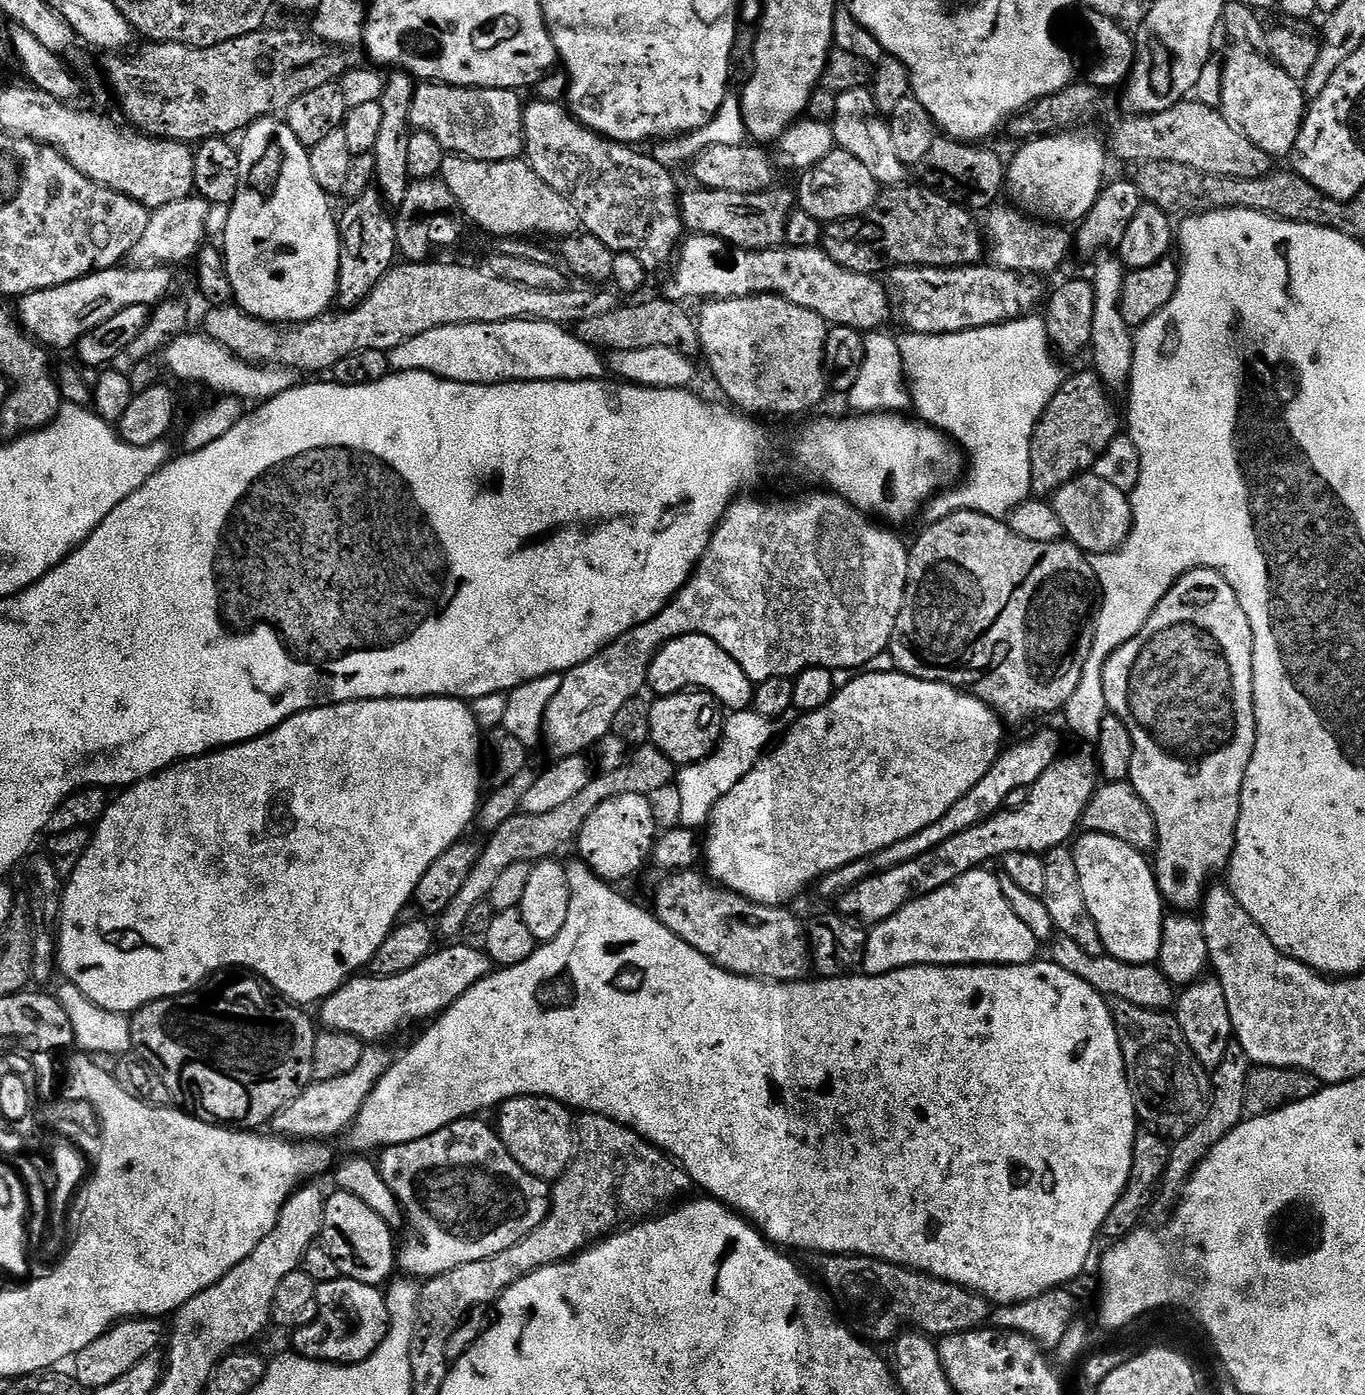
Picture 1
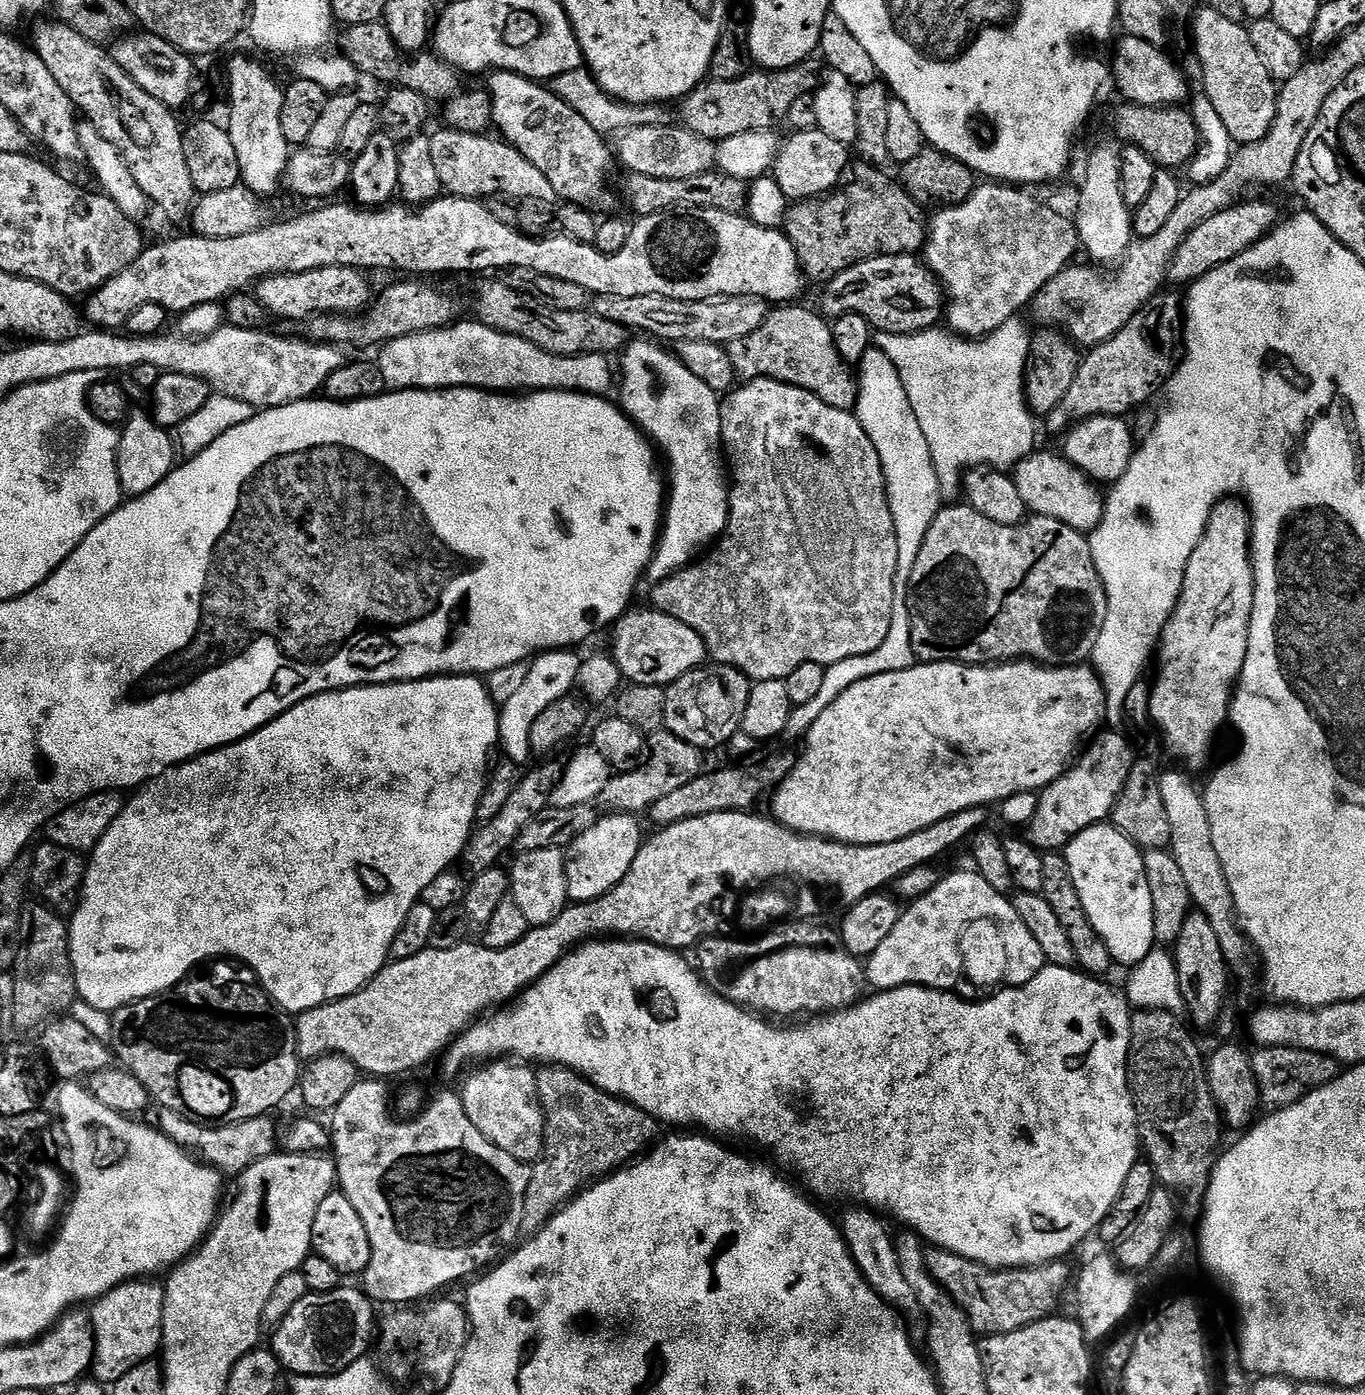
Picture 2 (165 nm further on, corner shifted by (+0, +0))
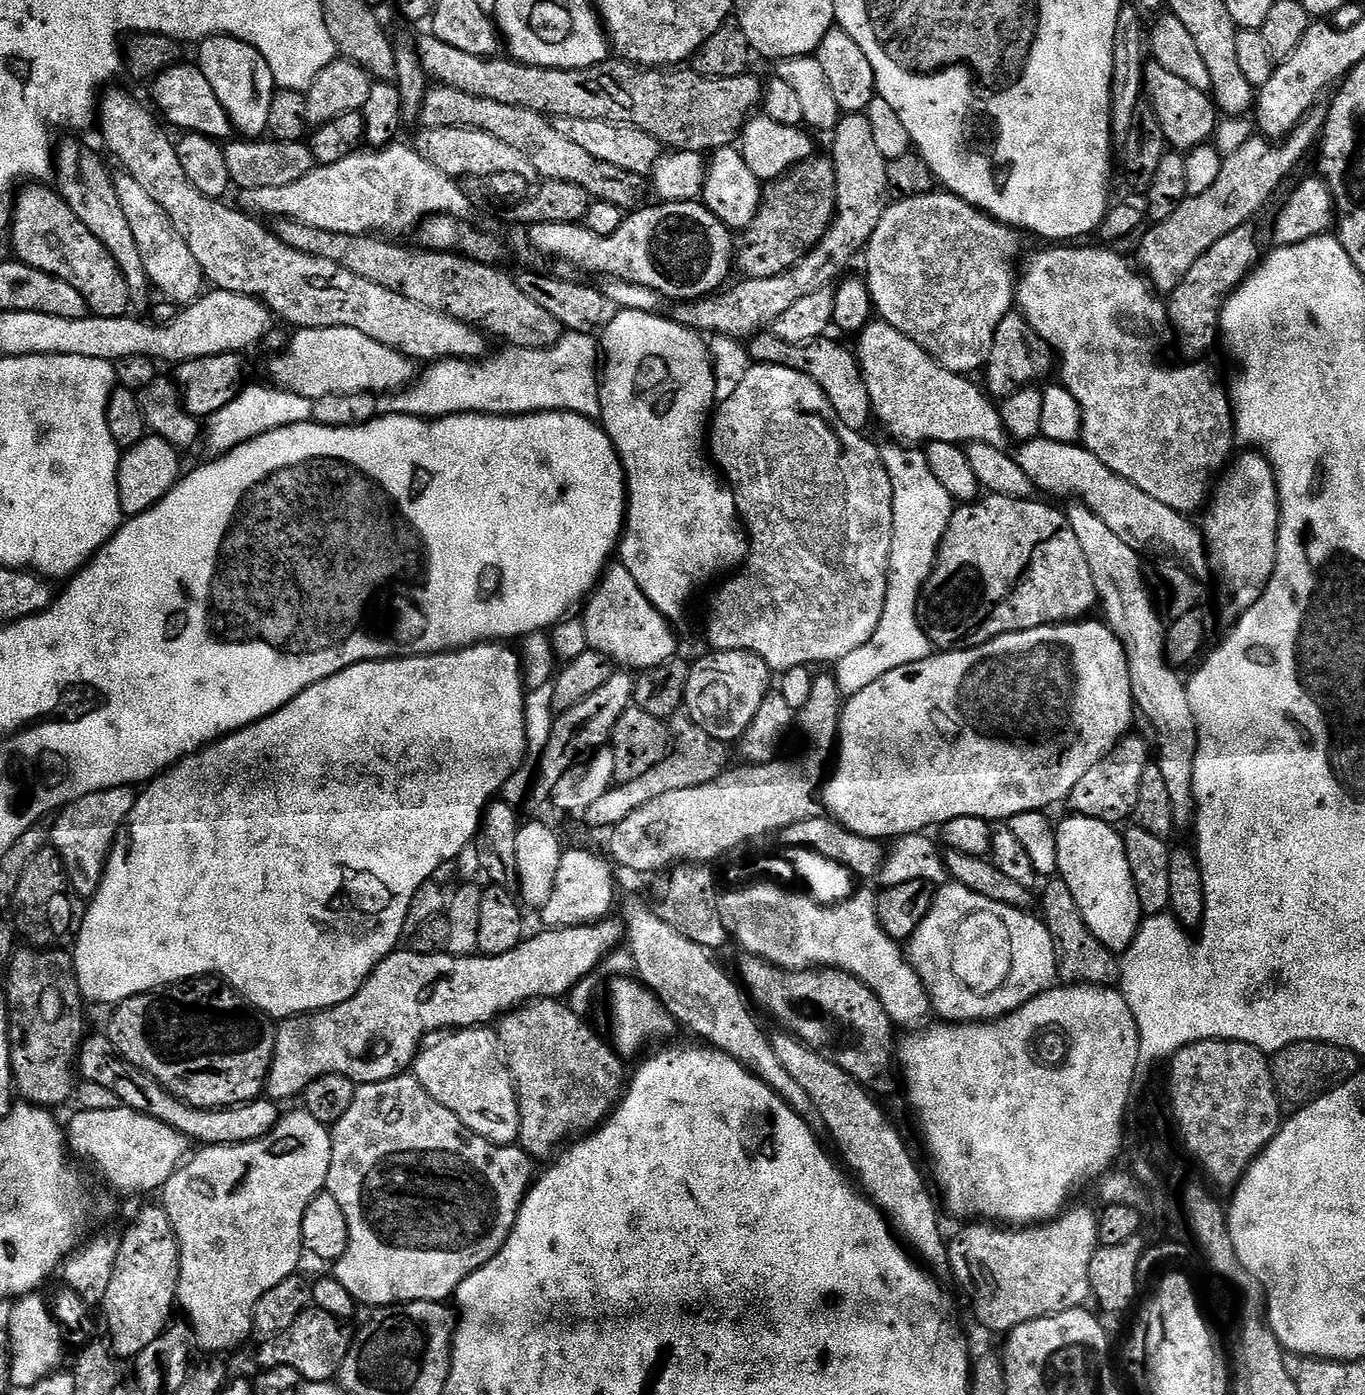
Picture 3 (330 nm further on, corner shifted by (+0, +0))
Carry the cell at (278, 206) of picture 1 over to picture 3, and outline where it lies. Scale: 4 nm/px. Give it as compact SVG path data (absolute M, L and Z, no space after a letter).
M210 36L199 48L198 66L206 74L206 82L210 82L214 94L218 94L218 102L222 102L233 129L244 138L263 137L270 122L270 104L278 91L266 58L254 46L233 36Z

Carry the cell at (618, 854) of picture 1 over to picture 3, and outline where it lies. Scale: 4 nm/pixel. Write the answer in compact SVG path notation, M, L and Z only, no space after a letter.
M569 847L565 851L558 866L558 878L554 878L554 891L550 894L550 902L546 902L542 909L545 929L594 924L611 913L608 911L616 900L616 880L612 877L613 865L601 856L595 856L584 848Z

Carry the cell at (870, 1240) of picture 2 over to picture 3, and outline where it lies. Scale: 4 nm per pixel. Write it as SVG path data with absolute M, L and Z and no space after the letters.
M640 900L625 902L622 923L626 929L626 948L632 955L637 977L645 987L652 989L652 992L659 997L661 1005L673 1021L679 1025L681 1023L686 1029L704 1039L701 1041L707 1045L719 1049L720 1052L729 1053L760 1080L766 1082L810 1126L813 1132L823 1133L826 1126L822 1120L822 1114L819 1113L806 1090L784 1069L778 1054L774 1052L771 1037L767 1031L762 1030L755 1016L750 1012L751 1007L739 983L733 977L731 979L725 970L712 960L713 953L709 949L698 946L698 942L690 942L686 934L678 934L678 930L674 930L674 926L670 926L670 922L666 922L659 911L651 912Z

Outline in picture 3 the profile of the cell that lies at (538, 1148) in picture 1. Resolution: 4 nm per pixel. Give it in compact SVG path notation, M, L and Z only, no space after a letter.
M481 1026L452 1030L437 1040L437 1044L421 1047L416 1057L417 1082L434 1102L446 1106L474 1134L495 1144L515 1145L520 1138L520 1098L500 1051L499 1035L491 1027Z

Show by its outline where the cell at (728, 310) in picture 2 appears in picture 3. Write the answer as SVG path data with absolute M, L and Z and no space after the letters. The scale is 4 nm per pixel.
M844 114L831 133L830 159L836 171L836 215L816 247L811 248L793 268L774 278L741 279L729 292L705 296L695 302L680 302L670 312L671 319L701 334L733 336L741 342L771 329L772 323L801 298L815 294L845 275L848 263L868 247L878 222L890 203L888 162L882 158L867 115Z

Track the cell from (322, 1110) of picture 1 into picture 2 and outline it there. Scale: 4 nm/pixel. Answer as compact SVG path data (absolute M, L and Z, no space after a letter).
M160 1110L157 1113L154 1124L159 1131L208 1167L215 1168L221 1174L229 1172L232 1178L239 1177L241 1172L254 1166L254 1162L273 1155L278 1148L278 1128L271 1124L268 1116L250 1118L246 1122L205 1126L182 1118L182 1114L174 1114L167 1110Z

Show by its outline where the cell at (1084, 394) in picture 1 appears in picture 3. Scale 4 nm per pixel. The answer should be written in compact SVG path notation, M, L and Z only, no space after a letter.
M1249 222L1238 226L1226 238L1214 242L1190 271L1186 278L1167 297L1168 322L1174 329L1176 336L1180 339L1180 352L1185 361L1196 362L1200 356L1215 340L1218 340L1218 329L1220 326L1220 312L1224 309L1224 303L1232 297L1239 284L1252 273L1252 269L1260 263L1262 251L1260 252L1260 236L1256 233L1255 223Z

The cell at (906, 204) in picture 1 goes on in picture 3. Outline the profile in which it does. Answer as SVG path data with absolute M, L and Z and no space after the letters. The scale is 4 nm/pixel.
M827 155L819 156L794 166L786 176L769 180L763 185L764 193L758 214L754 222L743 229L744 241L741 244L739 241L738 251L734 256L734 264L738 272L741 272L741 277L757 280L782 274L787 268L793 268L826 234L832 224L832 217L836 215L836 171L834 162Z

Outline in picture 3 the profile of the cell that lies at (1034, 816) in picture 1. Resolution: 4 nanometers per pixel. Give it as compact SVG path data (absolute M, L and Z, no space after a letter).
M1129 734L1124 739L1116 743L1115 748L1104 756L1098 762L1098 766L1094 766L1094 770L1090 770L1090 774L1086 774L1086 778L1082 778L1082 782L1078 782L1078 786L1074 786L1074 790L1068 795L1066 801L1067 807L1075 815L1089 816L1095 820L1101 820L1113 826L1120 826L1124 819L1131 817L1135 813L1138 806L1138 790L1142 787L1142 774L1146 774L1150 763L1150 744L1143 740L1140 736Z

